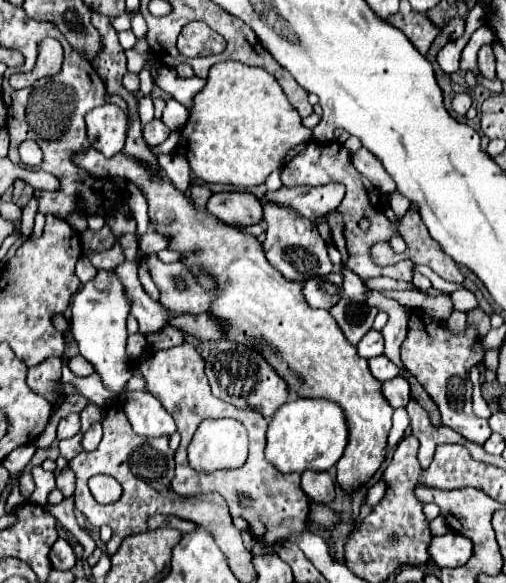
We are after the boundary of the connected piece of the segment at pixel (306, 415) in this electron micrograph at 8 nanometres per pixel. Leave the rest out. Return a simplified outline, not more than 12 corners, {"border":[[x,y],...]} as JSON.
{"border":[[326,399],[284,403],[266,459],[302,473],[314,503],[334,499],[328,471],[348,443],[344,413]]}

